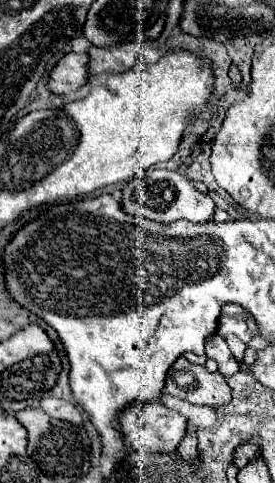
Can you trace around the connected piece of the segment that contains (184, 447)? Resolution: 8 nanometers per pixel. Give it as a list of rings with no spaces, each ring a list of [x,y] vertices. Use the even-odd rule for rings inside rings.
[[[188,427],[184,439],[182,439],[180,445],[178,445],[178,451],[182,453],[182,457],[186,457],[186,461],[194,461],[194,455],[198,455],[196,445],[198,445],[196,431],[194,431],[194,427]]]

